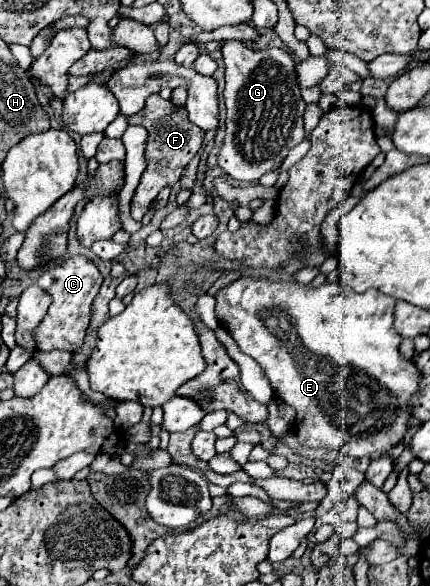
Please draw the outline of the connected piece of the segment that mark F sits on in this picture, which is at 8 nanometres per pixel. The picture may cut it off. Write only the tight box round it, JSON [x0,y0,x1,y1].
[128,93,204,221]

